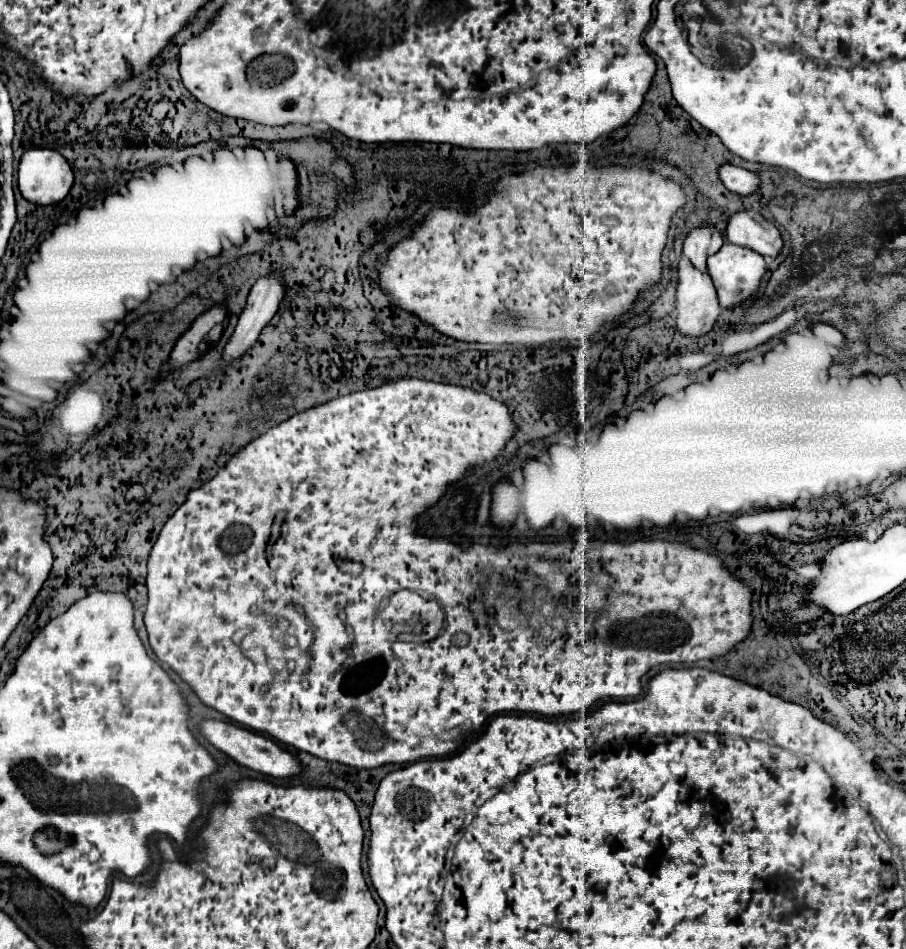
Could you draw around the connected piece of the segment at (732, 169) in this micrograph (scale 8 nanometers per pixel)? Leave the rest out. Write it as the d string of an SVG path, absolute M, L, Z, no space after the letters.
M722 164L718 168L718 176L720 176L720 182L734 194L748 196L758 190L758 176L750 170L738 168L734 164Z

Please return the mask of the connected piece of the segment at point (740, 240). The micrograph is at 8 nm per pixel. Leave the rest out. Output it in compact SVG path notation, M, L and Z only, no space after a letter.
M756 210L732 212L726 224L726 238L732 244L748 246L762 256L776 256L782 248L780 232Z

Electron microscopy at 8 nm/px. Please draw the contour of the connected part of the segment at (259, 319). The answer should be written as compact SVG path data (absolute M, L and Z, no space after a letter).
M274 272L272 276L260 278L248 296L248 304L244 312L240 314L238 326L224 348L224 364L228 364L234 358L240 358L250 346L258 340L260 330L272 320L272 316L278 310L280 294L284 294L284 286L280 282L280 276Z

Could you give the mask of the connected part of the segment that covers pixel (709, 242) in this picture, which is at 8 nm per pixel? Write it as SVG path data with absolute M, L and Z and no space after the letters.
M704 222L696 228L692 228L684 240L684 256L690 258L690 262L698 268L698 270L706 270L706 258L714 252L720 250L724 242L724 236L722 232L710 224L710 222Z

